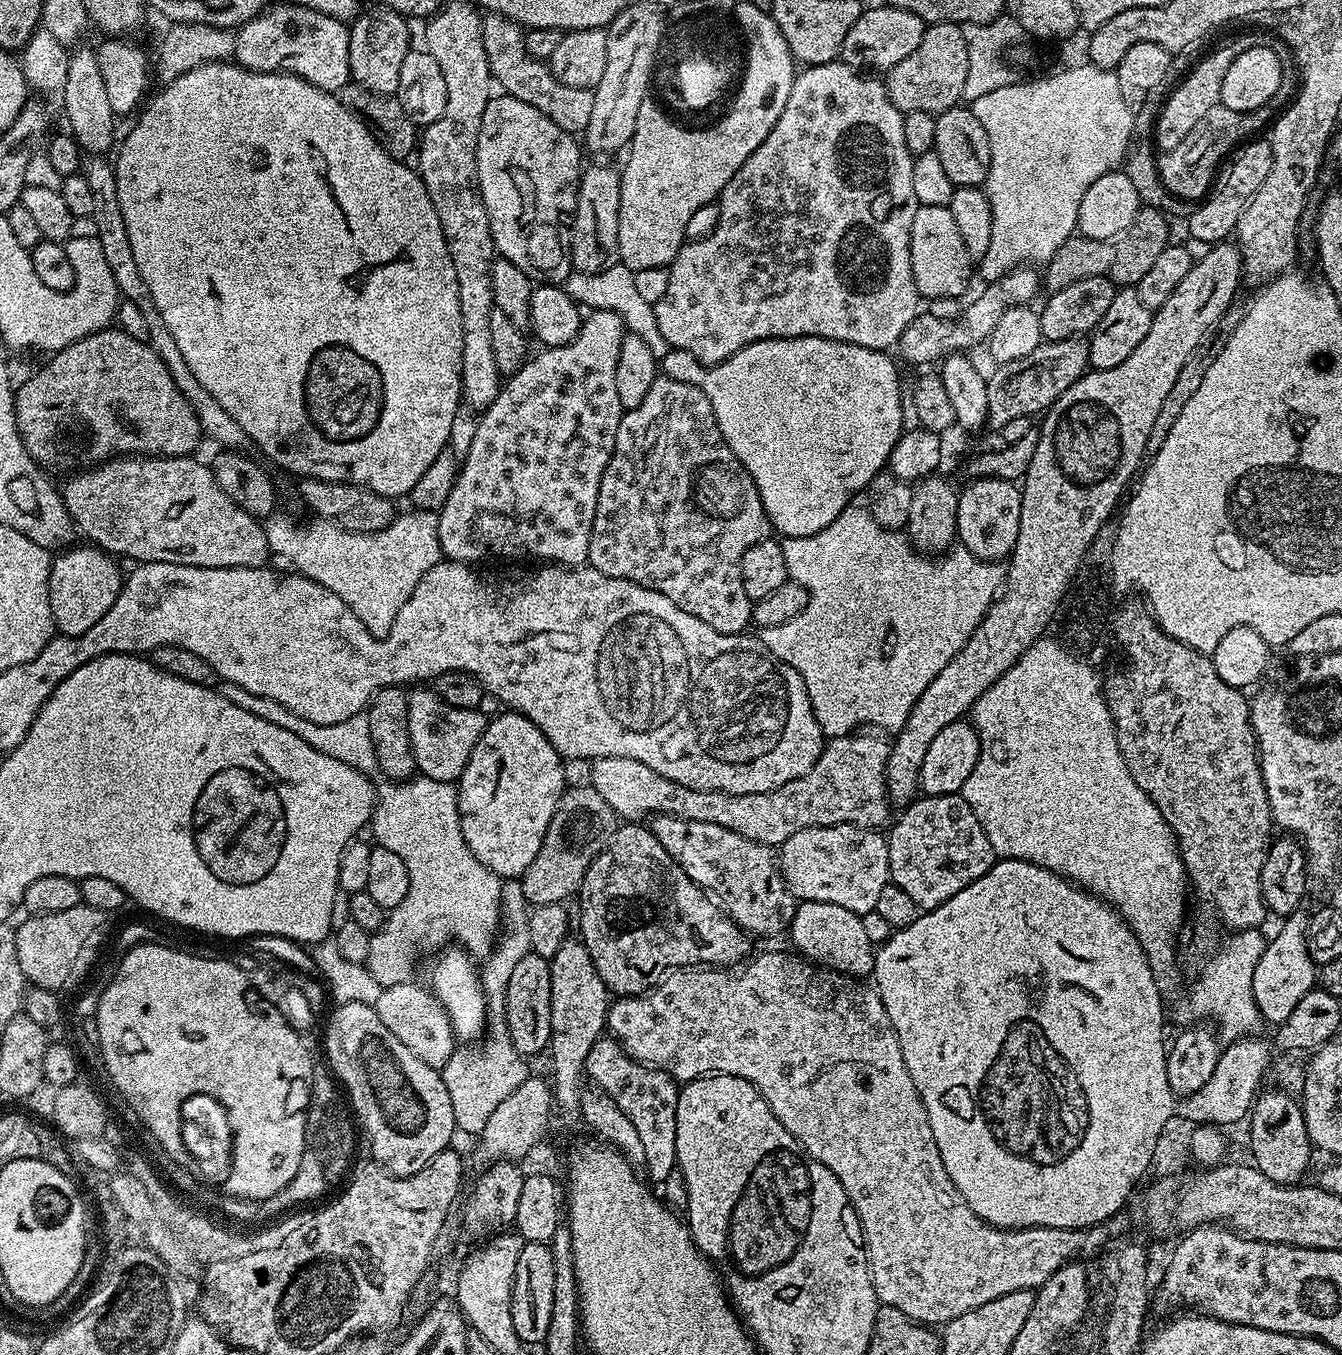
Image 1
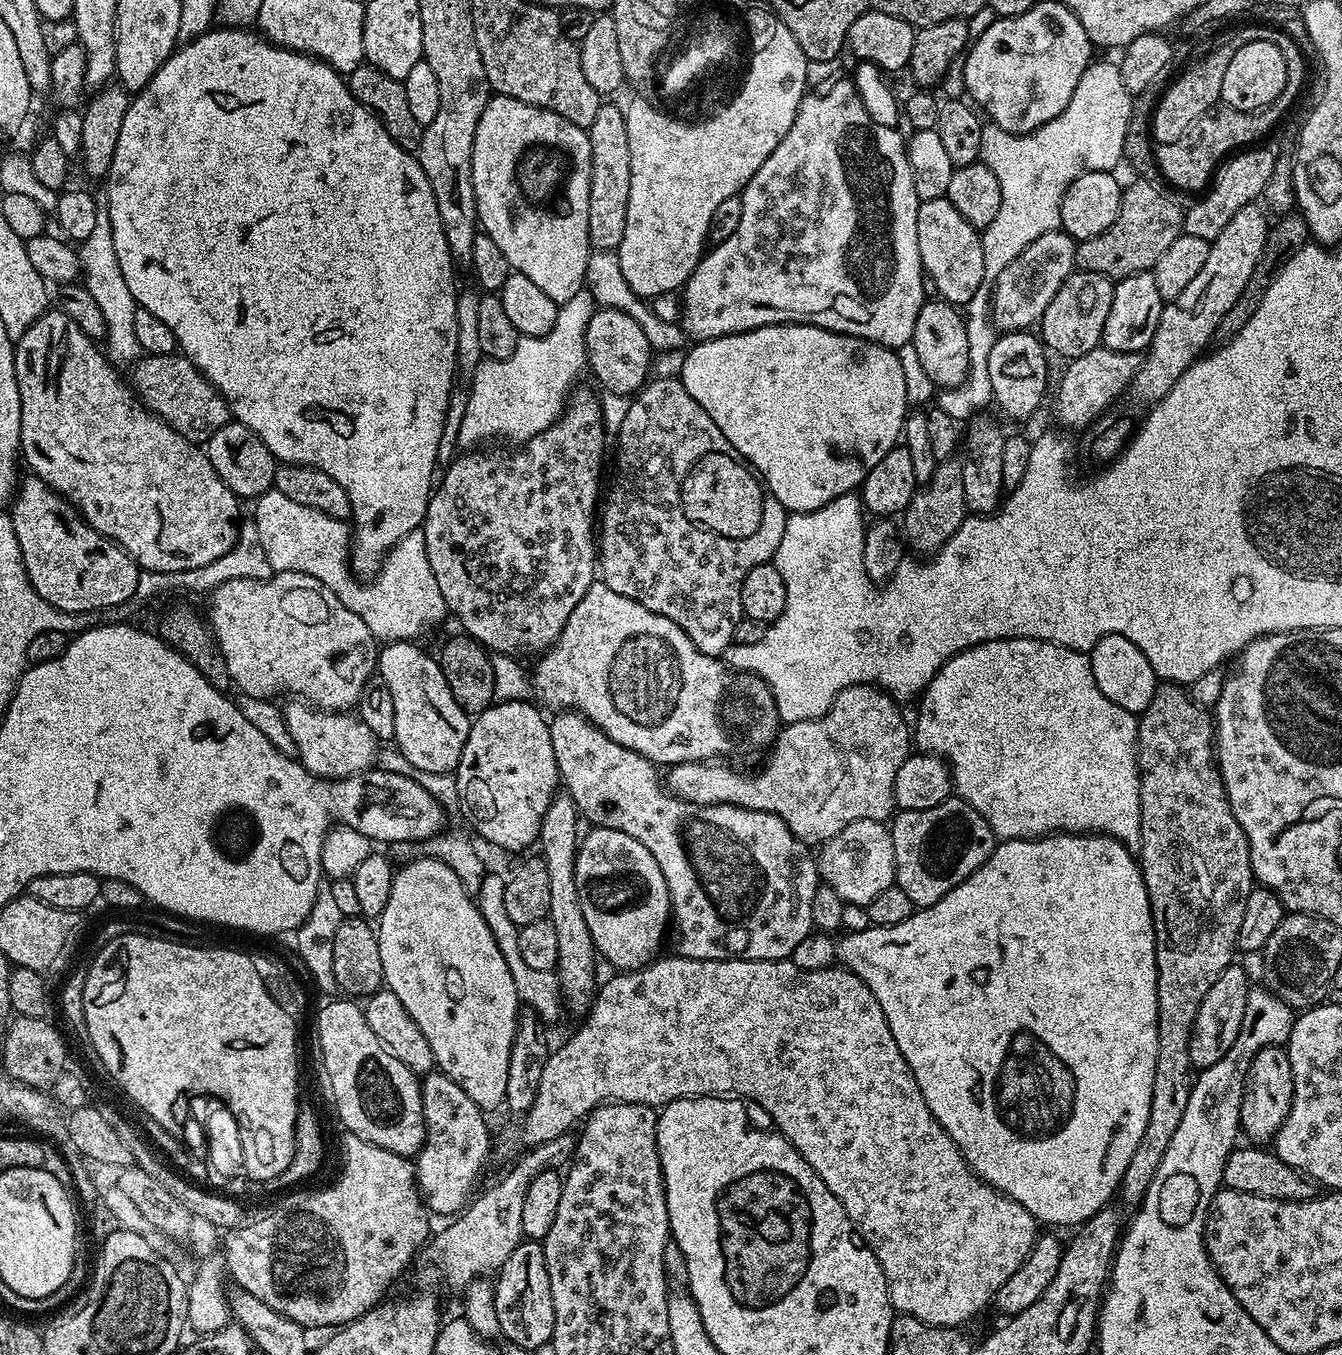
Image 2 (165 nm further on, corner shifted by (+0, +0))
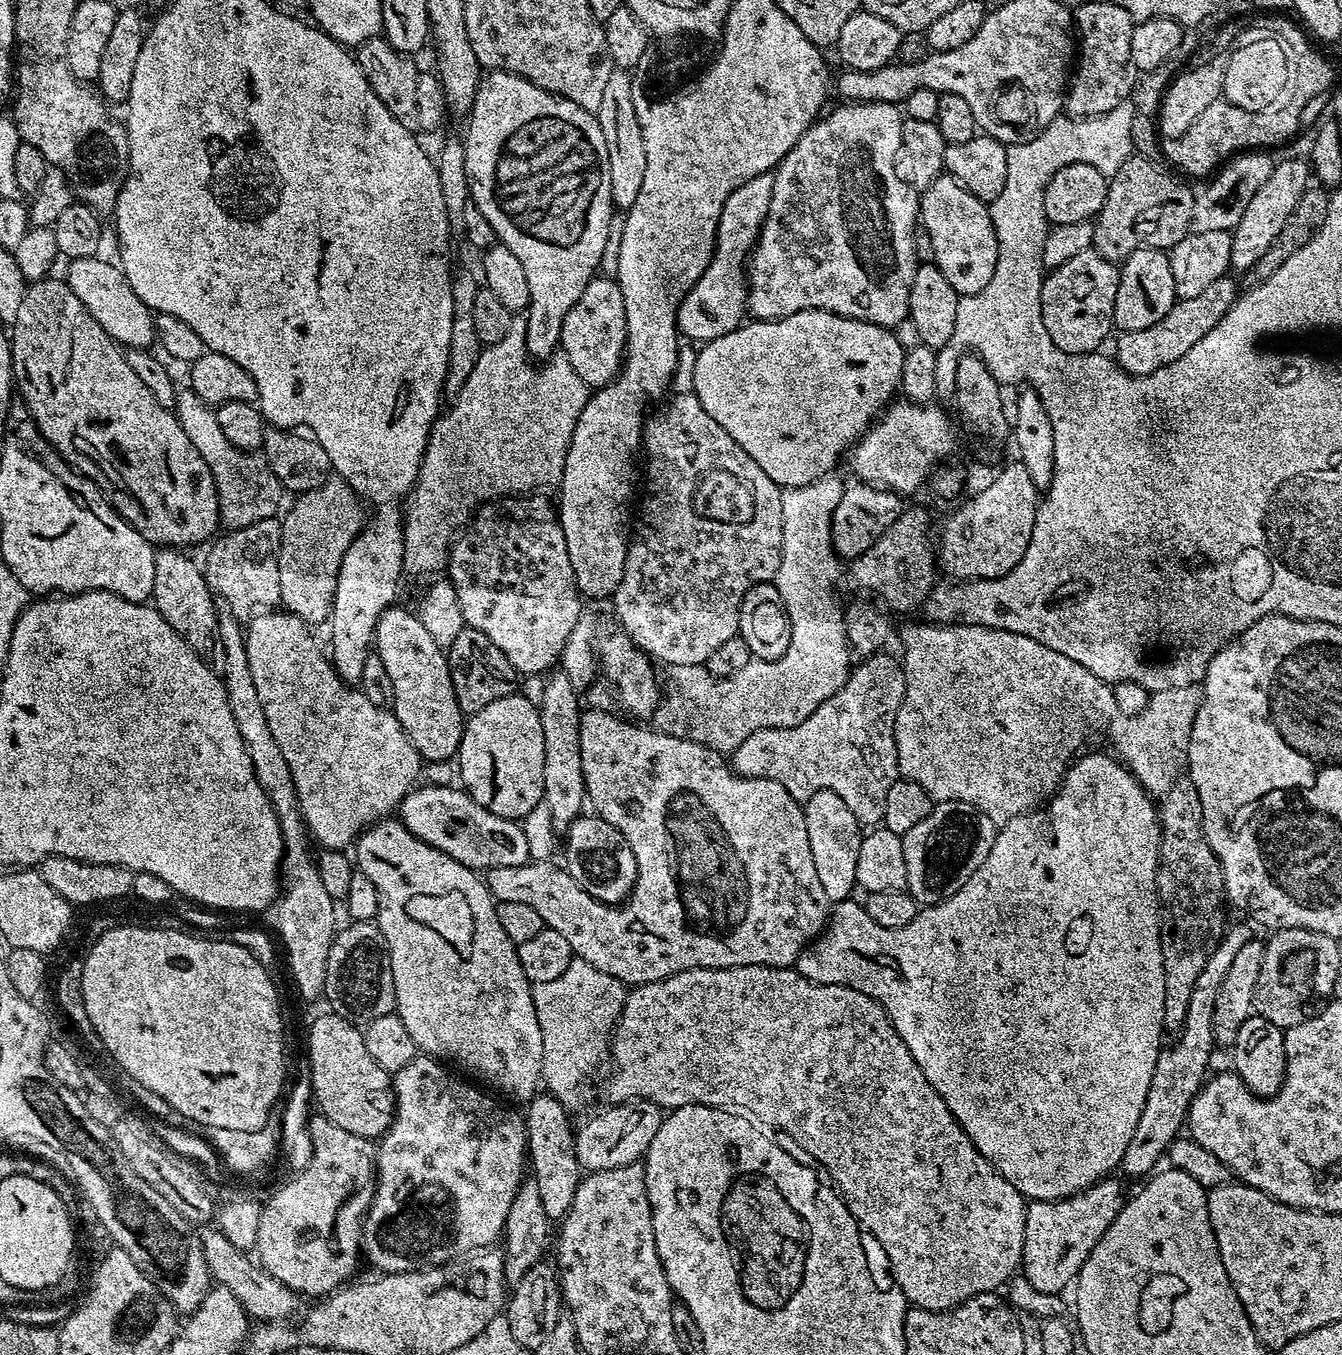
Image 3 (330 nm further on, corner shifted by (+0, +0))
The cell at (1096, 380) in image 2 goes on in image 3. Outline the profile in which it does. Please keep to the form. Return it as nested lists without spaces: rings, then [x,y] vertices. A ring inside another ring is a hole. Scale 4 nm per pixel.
[[[1224,275],[1218,278],[1210,287],[1198,294],[1198,298],[1186,298],[1177,300],[1175,306],[1162,318],[1162,322],[1154,322],[1154,326],[1149,326],[1146,330],[1134,330],[1133,332],[1120,332],[1115,337],[1116,352],[1114,359],[1116,366],[1123,372],[1129,372],[1131,376],[1145,376],[1154,374],[1154,370],[1162,370],[1162,366],[1170,366],[1170,362],[1178,362],[1182,354],[1187,354],[1198,342],[1204,338],[1230,311],[1232,305],[1236,303],[1238,289],[1231,280],[1231,275]]]

